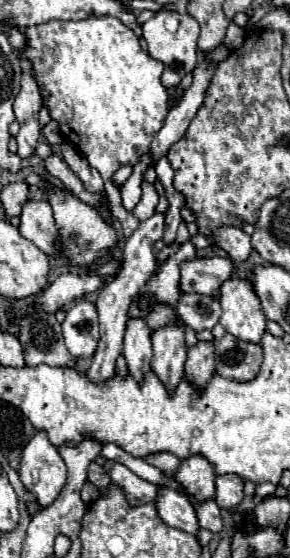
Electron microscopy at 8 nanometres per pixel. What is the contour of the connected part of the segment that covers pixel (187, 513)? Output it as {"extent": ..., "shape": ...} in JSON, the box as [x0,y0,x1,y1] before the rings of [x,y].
{"extent":[157,486,201,536],"shape":[[[161,486],[159,500],[157,500],[157,510],[159,510],[161,520],[165,524],[169,524],[171,528],[189,532],[193,536],[197,536],[197,532],[201,530],[193,504],[183,494],[179,494],[175,490],[169,490],[169,488]]]}

